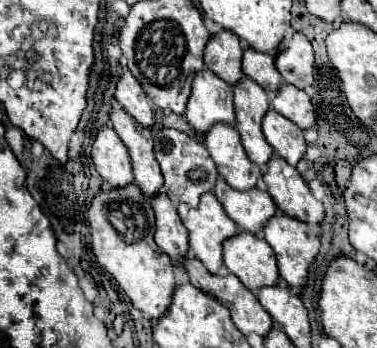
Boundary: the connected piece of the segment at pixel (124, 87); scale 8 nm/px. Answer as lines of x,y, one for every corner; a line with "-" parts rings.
122,67
122,73
118,77
116,99
140,125
146,125
146,127
154,125
154,113
152,113
150,101
144,89
138,85
138,79
126,67

